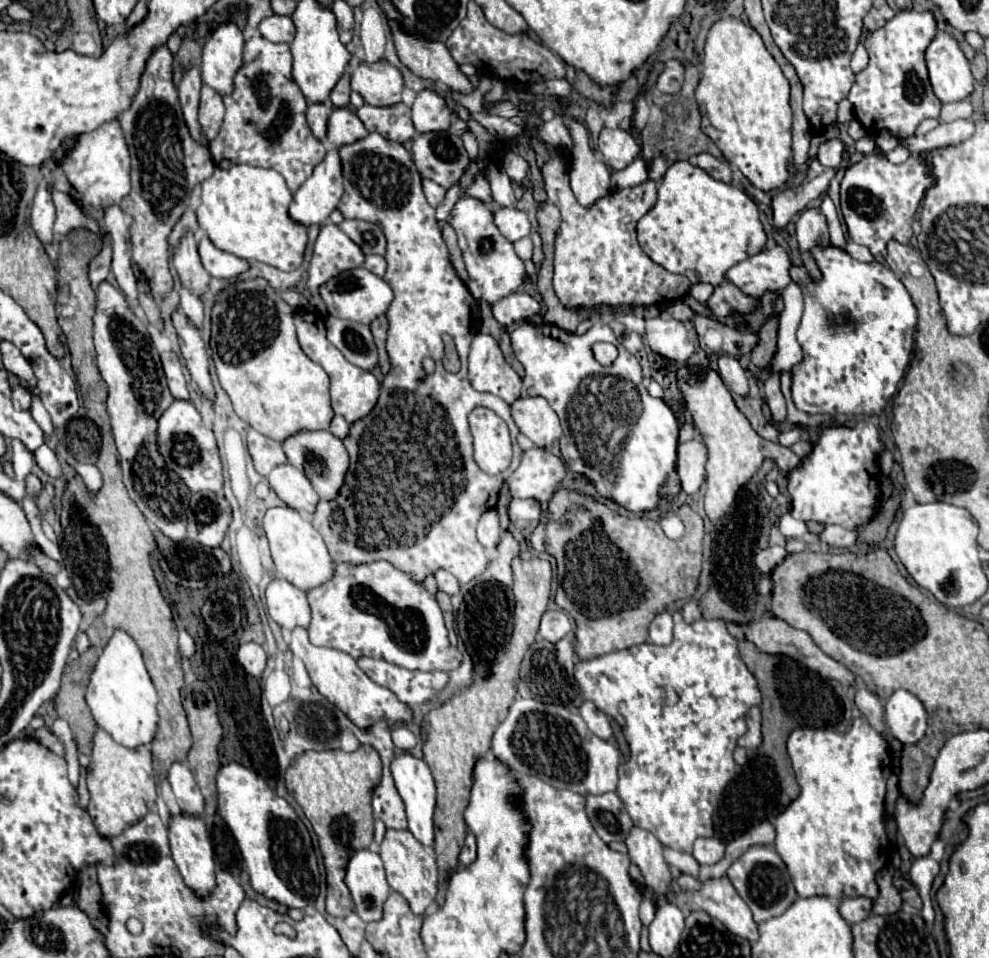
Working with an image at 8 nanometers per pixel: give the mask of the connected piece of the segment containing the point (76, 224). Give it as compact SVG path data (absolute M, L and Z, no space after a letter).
M51 186L51 194L53 194L53 202L55 202L55 208L57 208L57 218L55 218L55 224L53 224L53 234L55 236L65 236L67 230L73 230L73 228L89 228L91 232L97 232L101 230L101 224L95 222L95 220L89 220L81 208L65 194L65 192L59 192Z

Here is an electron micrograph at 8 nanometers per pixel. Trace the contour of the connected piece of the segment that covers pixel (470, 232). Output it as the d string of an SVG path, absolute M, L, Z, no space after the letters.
M477 198L459 200L453 208L453 228L457 232L459 248L463 250L463 262L469 274L469 290L477 300L485 300L489 304L501 300L503 296L513 294L523 284L523 262L513 250L513 244L507 242L497 226L493 224L493 214L483 206Z

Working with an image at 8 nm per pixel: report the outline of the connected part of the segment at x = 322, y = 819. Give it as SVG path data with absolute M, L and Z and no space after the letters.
M359 746L347 754L343 750L303 752L293 766L287 768L285 784L295 802L309 818L323 854L327 872L327 912L331 916L347 916L353 912L351 894L343 882L345 866L353 852L373 842L373 810L371 794L381 780L381 758L373 748Z

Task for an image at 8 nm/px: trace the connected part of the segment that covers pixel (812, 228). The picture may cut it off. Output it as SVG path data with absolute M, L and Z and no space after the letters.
M813 206L813 208L805 208L799 216L797 216L797 240L799 240L799 248L803 254L803 264L809 268L811 276L815 280L819 280L819 270L809 254L809 250L815 244L827 246L829 244L829 230L827 230L827 220L821 212L821 206Z

